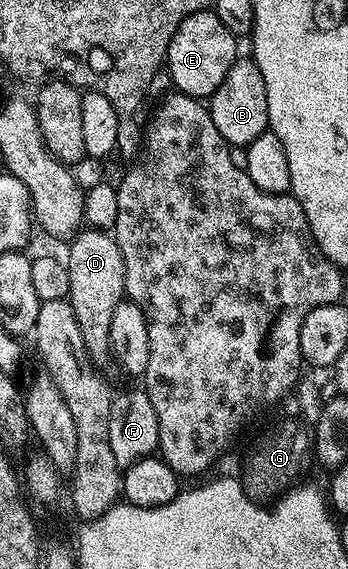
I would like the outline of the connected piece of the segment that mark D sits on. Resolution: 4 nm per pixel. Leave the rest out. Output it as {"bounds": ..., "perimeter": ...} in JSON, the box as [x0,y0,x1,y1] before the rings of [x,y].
{"bounds":[66,230,126,366],"perimeter":[[[81,230],[71,237],[68,246],[66,263],[70,290],[67,301],[74,310],[74,318],[78,318],[78,330],[82,330],[82,342],[88,351],[88,359],[93,365],[101,366],[110,360],[112,351],[110,317],[114,314],[114,306],[118,306],[118,302],[126,296],[122,250],[118,250],[115,235],[108,230]]]}

